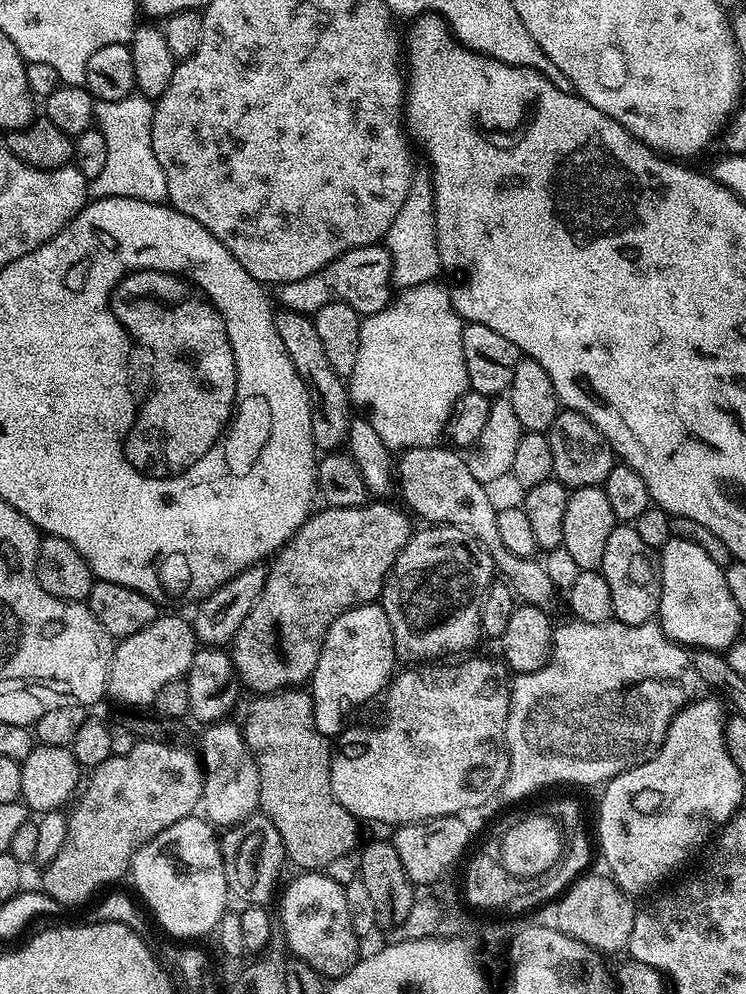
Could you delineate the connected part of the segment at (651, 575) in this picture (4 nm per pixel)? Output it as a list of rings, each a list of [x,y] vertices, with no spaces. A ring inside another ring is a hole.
[[[617,523],[610,538],[606,538],[606,550],[598,570],[610,586],[612,614],[619,623],[638,626],[657,619],[660,611],[660,562],[654,549],[638,538],[631,523]]]

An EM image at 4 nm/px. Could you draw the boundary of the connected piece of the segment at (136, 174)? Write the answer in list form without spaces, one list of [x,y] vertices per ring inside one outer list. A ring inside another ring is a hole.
[[[139,94],[118,102],[102,100],[97,103],[94,124],[106,140],[106,166],[102,166],[102,174],[89,183],[89,197],[97,200],[104,200],[108,196],[134,198],[151,204],[167,201],[166,174],[162,174],[162,166],[158,166],[152,141],[153,107],[153,101]]]

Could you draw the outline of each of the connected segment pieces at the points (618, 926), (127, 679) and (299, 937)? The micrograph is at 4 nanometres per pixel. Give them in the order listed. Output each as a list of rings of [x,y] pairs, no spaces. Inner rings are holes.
[[[598,874],[579,877],[559,899],[556,910],[555,925],[567,934],[573,941],[582,941],[587,947],[595,951],[614,952],[627,947],[630,934],[633,932],[633,920],[637,907],[628,904],[625,893],[611,877]]]
[[[157,615],[150,626],[138,630],[138,634],[130,634],[113,647],[112,662],[108,666],[107,695],[113,696],[120,704],[151,705],[166,682],[181,679],[187,673],[197,647],[196,634],[187,619]]]
[[[304,870],[301,871],[299,874],[300,876],[296,876],[293,878],[292,881],[288,884],[288,889],[283,892],[282,895],[279,897],[280,900],[280,920],[278,916],[278,924],[281,924],[284,927],[284,940],[288,943],[288,948],[292,951],[291,955],[295,957],[297,960],[305,960],[308,965],[319,972],[321,977],[324,978],[339,978],[351,969],[352,965],[356,963],[358,959],[358,953],[356,953],[356,943],[358,943],[358,937],[356,932],[352,928],[351,924],[351,916],[348,913],[347,902],[346,902],[346,894],[345,894],[345,885],[339,884],[338,882],[334,882],[334,878],[330,878],[329,876],[325,876],[323,871],[320,870]]]

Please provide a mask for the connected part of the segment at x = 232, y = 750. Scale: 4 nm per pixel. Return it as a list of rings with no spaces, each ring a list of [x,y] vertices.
[[[228,723],[207,725],[203,729],[204,737],[200,740],[199,748],[202,753],[204,785],[198,808],[201,813],[204,811],[203,819],[220,830],[241,824],[248,817],[257,815],[260,807],[258,766],[252,751],[246,746],[241,725]]]

